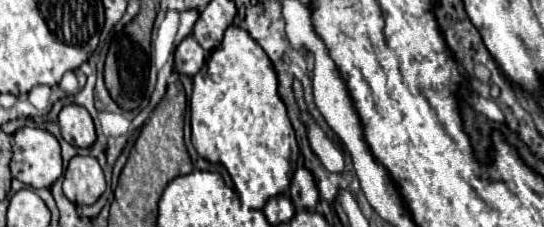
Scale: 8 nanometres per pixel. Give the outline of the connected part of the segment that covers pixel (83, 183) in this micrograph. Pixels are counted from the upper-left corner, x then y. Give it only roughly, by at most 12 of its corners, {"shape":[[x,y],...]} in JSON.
{"shape":[[72,157],[64,195],[92,205],[106,181],[96,157]]}

